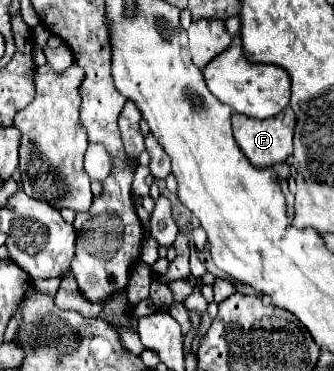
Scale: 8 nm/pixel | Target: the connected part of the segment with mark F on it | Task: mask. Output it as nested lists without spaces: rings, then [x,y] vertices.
[[[290,106],[284,112],[270,116],[270,118],[264,118],[264,120],[240,116],[240,114],[232,116],[232,130],[234,130],[236,144],[242,148],[246,158],[258,168],[268,168],[278,162],[286,162],[286,158],[292,154],[294,124],[296,124],[296,118],[294,118],[294,112]]]

